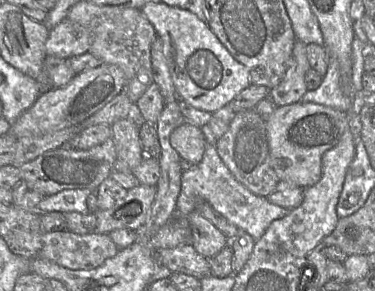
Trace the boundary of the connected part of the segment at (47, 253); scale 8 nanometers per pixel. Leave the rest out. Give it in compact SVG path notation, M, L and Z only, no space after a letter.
M66 229L45 233L38 257L72 270L90 270L114 257L119 248L109 234L76 234Z

